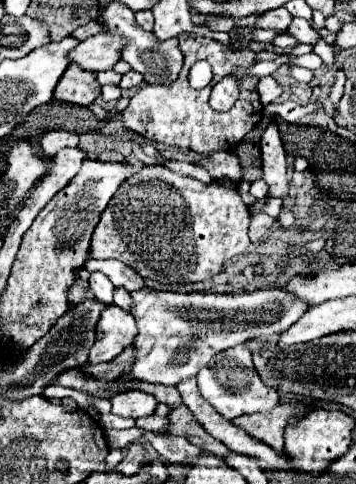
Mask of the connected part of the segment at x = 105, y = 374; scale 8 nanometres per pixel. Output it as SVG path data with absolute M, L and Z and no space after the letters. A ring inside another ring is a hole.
M127 347L123 353L119 353L111 363L101 363L101 365L85 363L81 367L81 371L99 381L115 381L119 377L119 371L123 371L123 367L127 367L127 363L131 363L131 347Z

